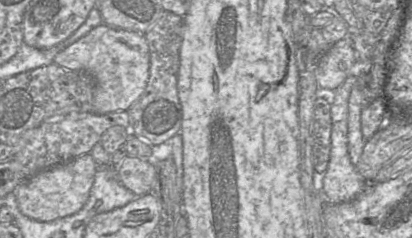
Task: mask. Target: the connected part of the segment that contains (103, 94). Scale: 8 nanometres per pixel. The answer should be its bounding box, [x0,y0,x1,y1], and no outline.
[54,23,150,114]

